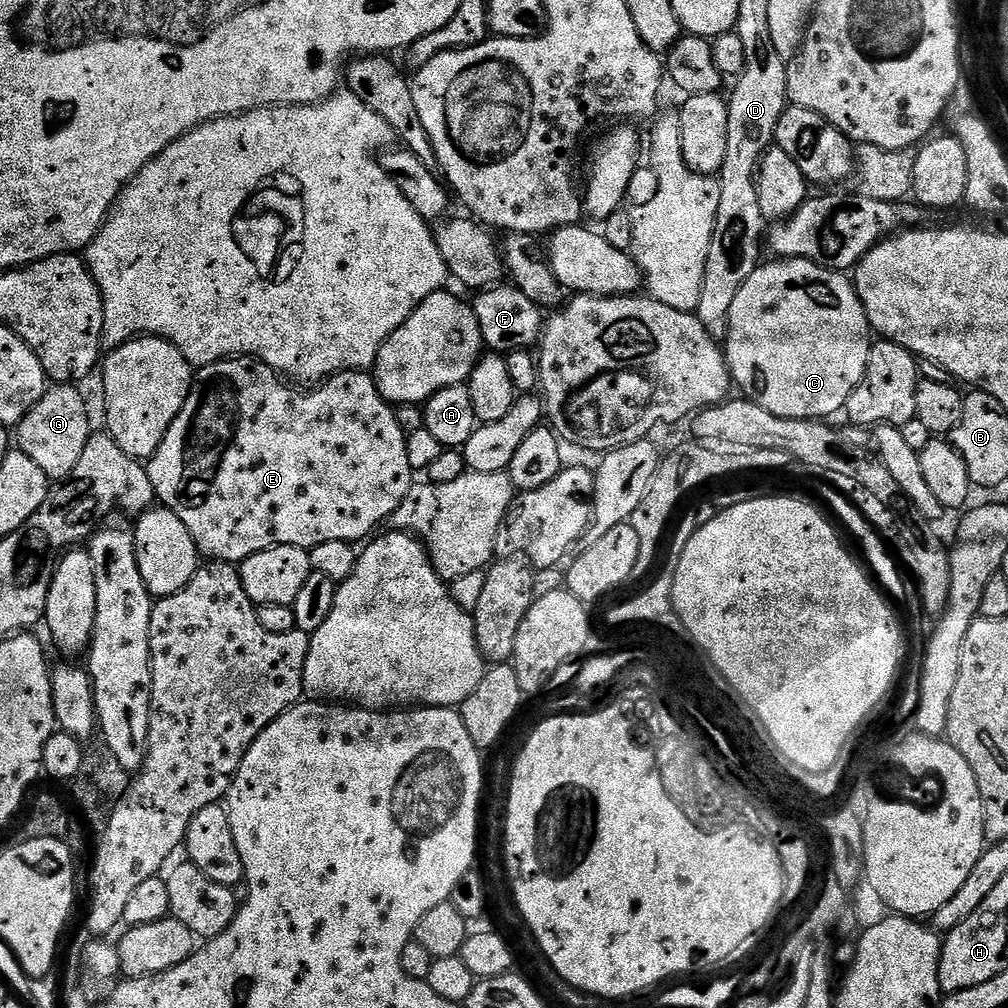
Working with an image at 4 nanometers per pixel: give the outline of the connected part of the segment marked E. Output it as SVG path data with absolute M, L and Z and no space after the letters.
M237 356L230 360L207 364L195 373L192 389L178 418L174 418L170 430L166 430L162 446L158 446L152 459L147 461L146 467L150 474L150 482L156 491L157 501L174 514L178 514L178 518L182 518L182 526L190 530L190 538L194 538L197 553L201 557L212 562L239 565L246 558L274 546L298 546L309 549L318 546L318 542L364 542L377 531L375 528L383 520L384 523L391 521L392 515L396 513L398 506L402 506L406 494L412 488L414 473L410 466L410 458L406 458L408 437L402 426L398 426L396 408L385 400L375 379L367 371L338 372L335 376L329 376L319 386L313 387L316 389L305 396L295 392L291 387L295 388L291 383L285 382L280 373L263 364L261 360L252 359L251 356Z

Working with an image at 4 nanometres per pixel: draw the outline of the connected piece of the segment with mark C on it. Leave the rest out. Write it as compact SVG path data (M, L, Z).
M772 258L761 263L759 268L746 278L742 289L738 290L730 308L730 326L724 337L725 356L728 362L728 370L732 375L733 383L743 391L747 399L753 400L762 410L770 410L770 414L778 414L778 418L798 418L799 420L824 420L832 418L835 412L845 411L850 394L862 382L866 374L866 366L870 358L870 350L874 343L873 333L870 331L868 315L862 306L859 294L856 293L856 285L845 273L835 272L833 268L824 268L813 260L786 260L783 258Z

